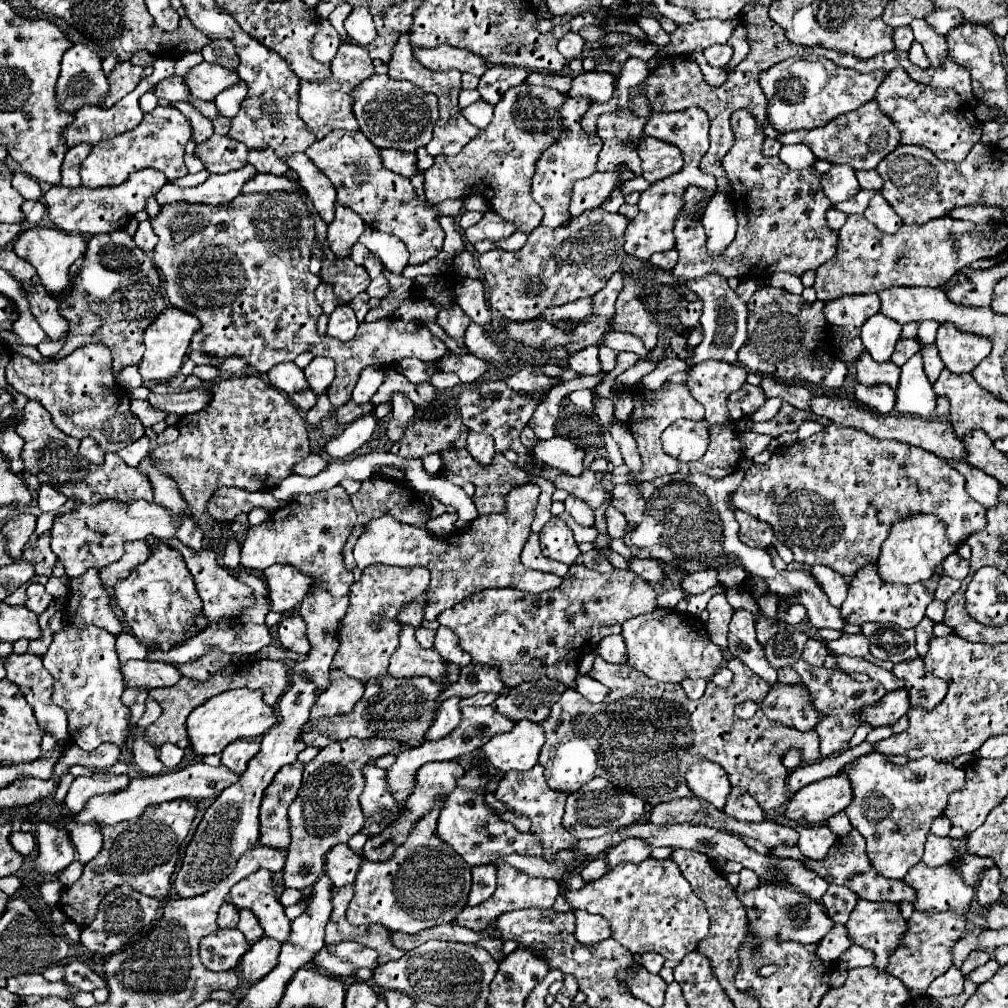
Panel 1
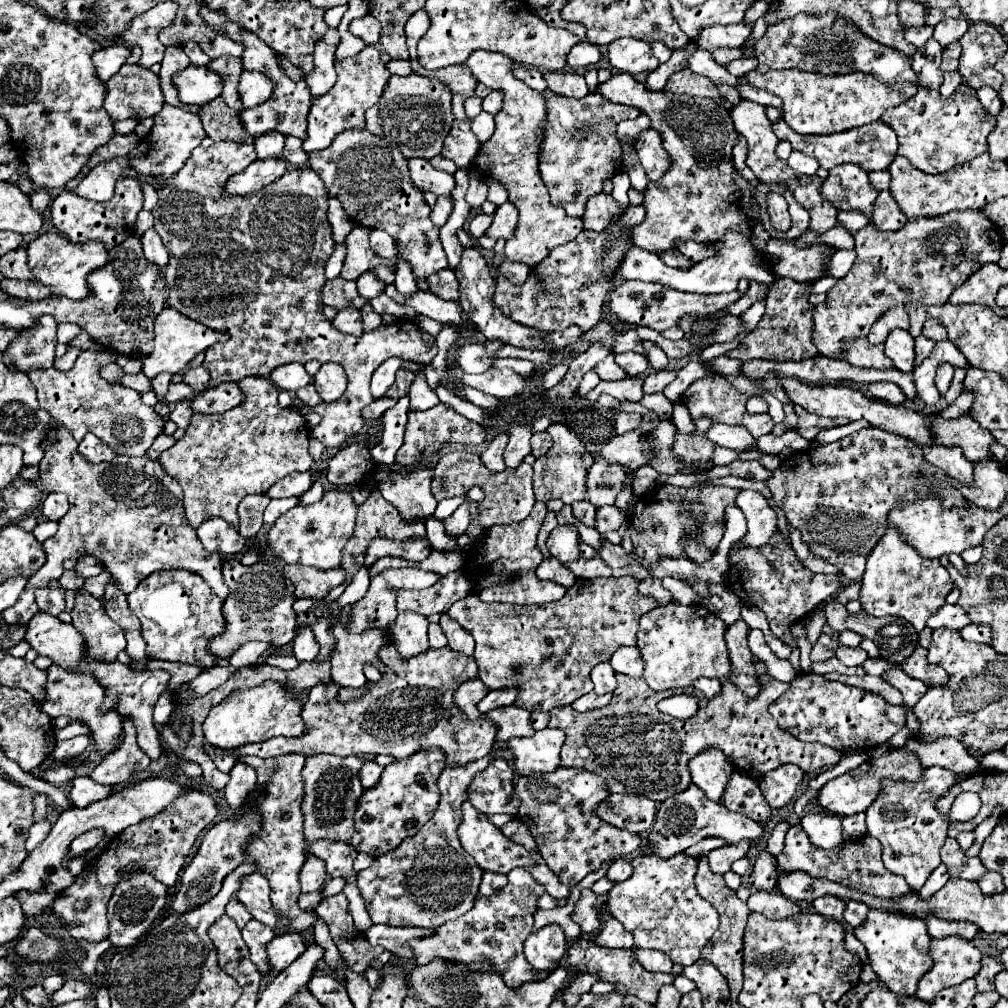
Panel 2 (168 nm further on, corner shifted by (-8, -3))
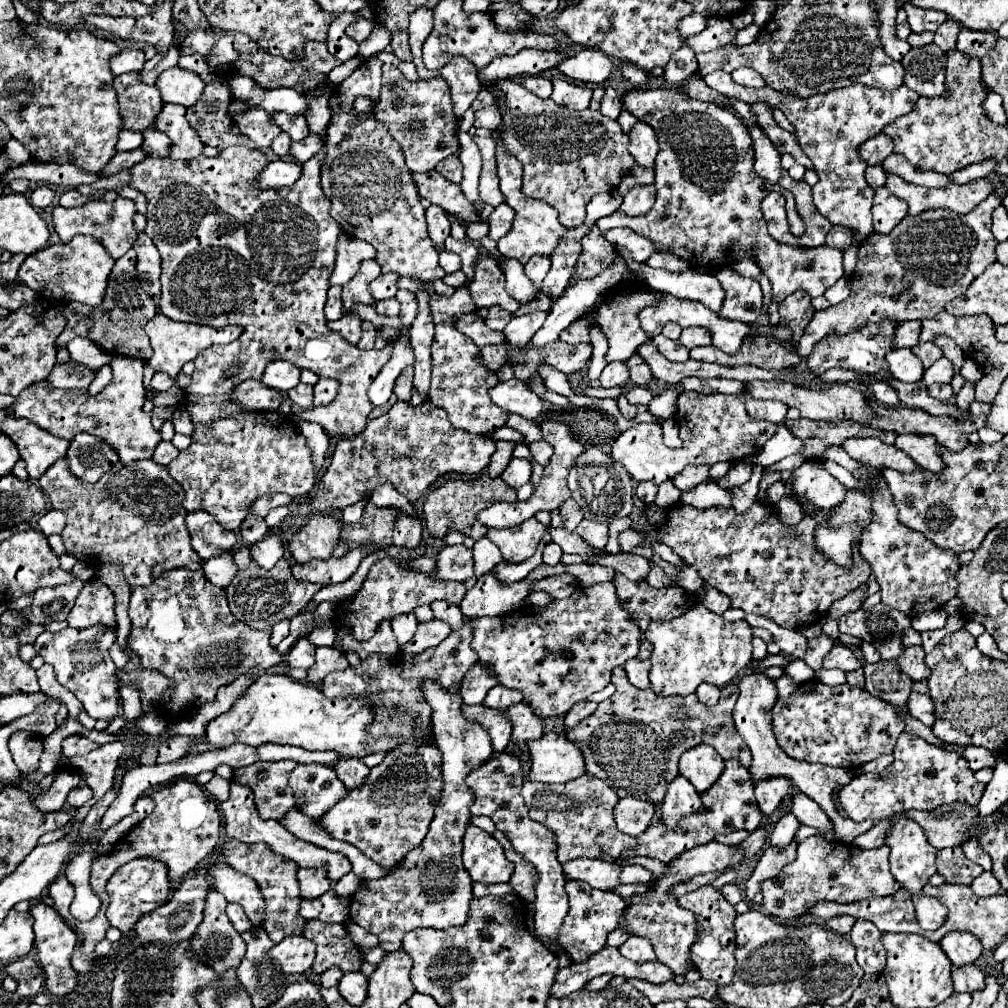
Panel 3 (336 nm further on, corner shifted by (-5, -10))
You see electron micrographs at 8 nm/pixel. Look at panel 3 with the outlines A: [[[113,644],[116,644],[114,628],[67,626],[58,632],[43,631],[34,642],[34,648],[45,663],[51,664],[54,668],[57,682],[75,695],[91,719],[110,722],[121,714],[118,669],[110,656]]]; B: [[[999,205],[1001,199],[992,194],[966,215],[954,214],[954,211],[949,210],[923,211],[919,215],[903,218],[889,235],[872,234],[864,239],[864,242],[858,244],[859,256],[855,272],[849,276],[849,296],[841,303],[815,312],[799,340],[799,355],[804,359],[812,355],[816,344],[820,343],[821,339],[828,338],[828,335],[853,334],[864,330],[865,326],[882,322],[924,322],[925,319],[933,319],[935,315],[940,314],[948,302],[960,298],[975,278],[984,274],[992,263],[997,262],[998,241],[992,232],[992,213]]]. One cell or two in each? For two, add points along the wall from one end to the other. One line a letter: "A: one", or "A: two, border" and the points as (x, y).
A: one
B: one

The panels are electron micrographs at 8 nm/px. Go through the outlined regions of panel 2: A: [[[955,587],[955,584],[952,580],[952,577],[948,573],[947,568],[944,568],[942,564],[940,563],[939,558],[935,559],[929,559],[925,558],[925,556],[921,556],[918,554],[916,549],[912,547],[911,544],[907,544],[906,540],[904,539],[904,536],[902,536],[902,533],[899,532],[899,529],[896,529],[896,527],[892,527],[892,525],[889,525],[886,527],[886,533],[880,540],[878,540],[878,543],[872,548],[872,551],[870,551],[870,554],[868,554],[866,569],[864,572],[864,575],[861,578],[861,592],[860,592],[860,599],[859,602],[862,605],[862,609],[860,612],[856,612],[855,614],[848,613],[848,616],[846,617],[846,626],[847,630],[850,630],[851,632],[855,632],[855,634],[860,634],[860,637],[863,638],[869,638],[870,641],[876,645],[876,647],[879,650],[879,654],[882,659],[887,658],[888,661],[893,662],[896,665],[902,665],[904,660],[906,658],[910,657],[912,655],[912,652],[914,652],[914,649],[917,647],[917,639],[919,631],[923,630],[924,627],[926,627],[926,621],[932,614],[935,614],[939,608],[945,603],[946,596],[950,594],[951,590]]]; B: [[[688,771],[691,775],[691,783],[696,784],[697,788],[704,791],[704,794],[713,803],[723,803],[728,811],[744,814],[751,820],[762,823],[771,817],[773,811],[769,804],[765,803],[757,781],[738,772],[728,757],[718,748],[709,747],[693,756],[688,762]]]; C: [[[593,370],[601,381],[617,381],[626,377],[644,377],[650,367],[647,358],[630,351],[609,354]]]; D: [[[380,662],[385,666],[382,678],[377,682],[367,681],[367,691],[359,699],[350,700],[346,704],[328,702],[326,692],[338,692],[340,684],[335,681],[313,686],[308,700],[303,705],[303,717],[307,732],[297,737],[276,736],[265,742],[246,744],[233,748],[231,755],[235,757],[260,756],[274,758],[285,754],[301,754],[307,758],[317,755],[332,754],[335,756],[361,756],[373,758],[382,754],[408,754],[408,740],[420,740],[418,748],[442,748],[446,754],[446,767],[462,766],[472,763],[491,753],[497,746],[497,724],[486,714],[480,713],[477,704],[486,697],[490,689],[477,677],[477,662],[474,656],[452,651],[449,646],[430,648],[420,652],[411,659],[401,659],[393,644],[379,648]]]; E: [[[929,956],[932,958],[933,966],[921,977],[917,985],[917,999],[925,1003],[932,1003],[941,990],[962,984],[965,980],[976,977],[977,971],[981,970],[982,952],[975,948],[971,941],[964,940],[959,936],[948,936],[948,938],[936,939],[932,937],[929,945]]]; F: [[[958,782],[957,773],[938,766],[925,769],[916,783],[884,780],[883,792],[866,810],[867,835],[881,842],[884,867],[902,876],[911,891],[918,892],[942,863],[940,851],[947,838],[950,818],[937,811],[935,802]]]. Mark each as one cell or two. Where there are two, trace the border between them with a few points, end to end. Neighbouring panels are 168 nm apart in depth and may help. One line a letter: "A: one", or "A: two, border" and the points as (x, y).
A: two, border (862, 610), (874, 616), (896, 615), (905, 618), (918, 631)
B: two, border (735, 768), (731, 772), (722, 793), (723, 802)
C: two, border (615, 353), (614, 361), (627, 376)
D: two, border (476, 677), (464, 681), (455, 690), (453, 701), (470, 719), (482, 714)
E: one
F: one

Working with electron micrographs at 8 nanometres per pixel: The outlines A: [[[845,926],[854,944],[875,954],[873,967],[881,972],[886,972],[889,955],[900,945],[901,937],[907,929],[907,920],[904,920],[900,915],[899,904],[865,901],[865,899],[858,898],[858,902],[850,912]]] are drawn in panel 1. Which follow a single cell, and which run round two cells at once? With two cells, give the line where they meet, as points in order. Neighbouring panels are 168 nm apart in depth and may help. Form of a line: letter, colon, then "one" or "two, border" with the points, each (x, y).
A: one

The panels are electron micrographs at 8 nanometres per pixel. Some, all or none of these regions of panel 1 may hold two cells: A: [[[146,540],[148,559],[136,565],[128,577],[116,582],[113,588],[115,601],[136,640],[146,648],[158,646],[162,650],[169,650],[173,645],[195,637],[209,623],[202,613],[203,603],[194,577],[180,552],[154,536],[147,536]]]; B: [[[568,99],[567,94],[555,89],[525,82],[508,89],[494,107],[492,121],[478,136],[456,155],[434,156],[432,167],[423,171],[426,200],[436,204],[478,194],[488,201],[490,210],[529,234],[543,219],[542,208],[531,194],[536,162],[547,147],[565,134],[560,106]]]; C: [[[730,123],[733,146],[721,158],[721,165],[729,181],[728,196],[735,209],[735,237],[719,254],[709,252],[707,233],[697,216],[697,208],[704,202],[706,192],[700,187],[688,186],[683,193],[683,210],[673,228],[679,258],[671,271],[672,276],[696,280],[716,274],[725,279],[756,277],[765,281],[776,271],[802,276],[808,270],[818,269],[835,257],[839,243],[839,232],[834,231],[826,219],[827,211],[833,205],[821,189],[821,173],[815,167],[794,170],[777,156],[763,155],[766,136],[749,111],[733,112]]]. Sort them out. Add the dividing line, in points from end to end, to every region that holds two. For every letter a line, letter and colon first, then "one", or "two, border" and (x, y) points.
A: one
B: one
C: one

